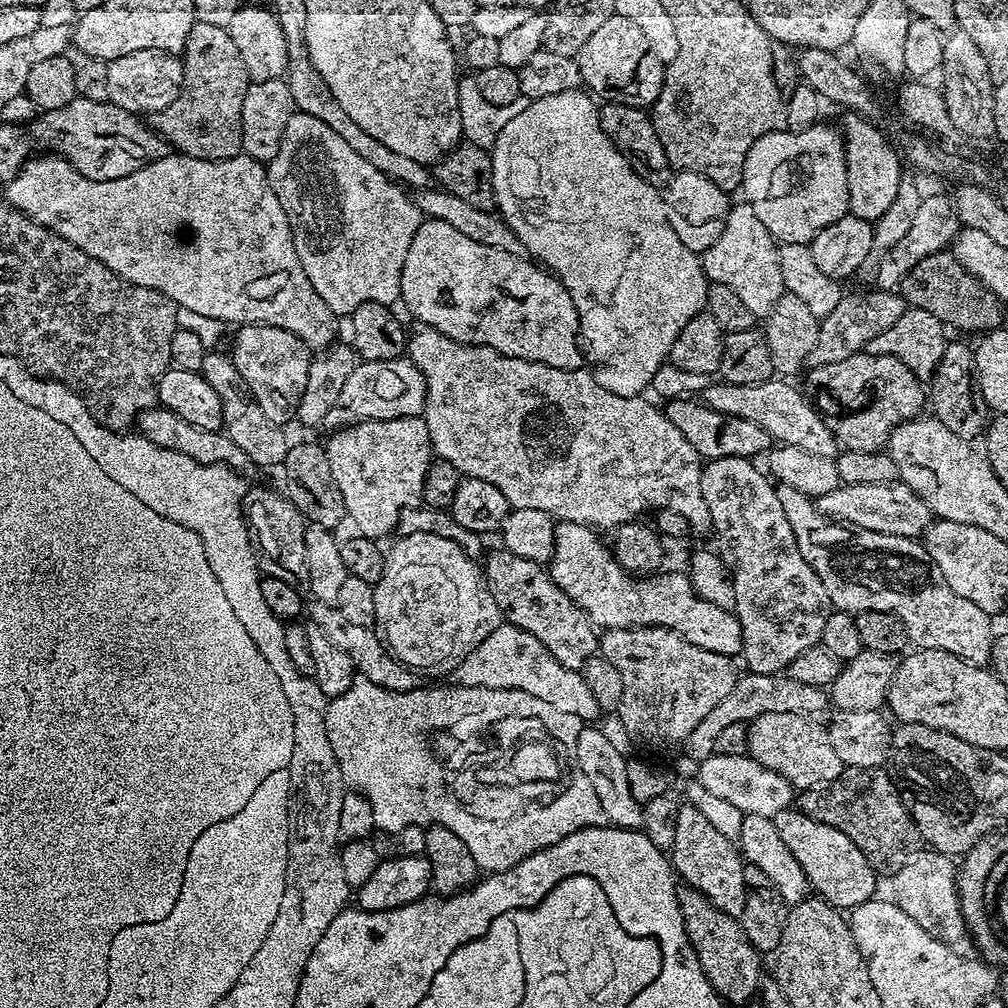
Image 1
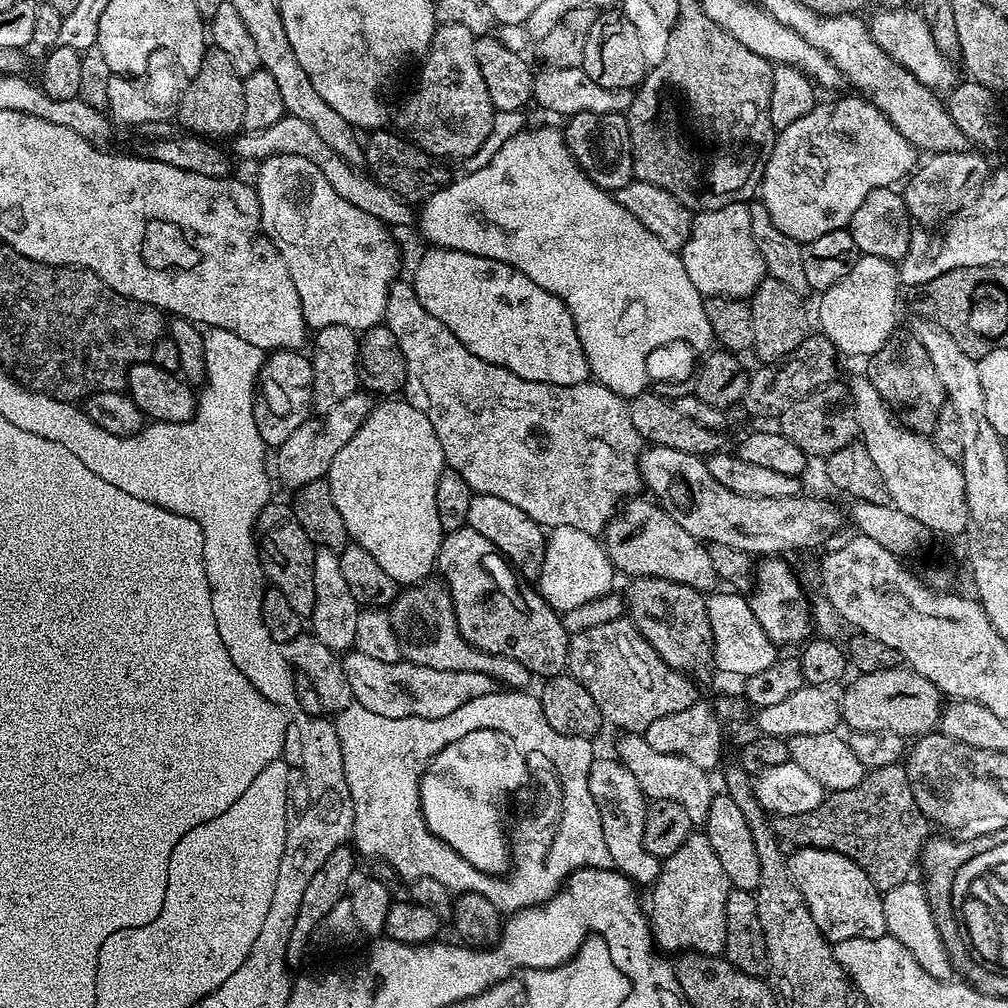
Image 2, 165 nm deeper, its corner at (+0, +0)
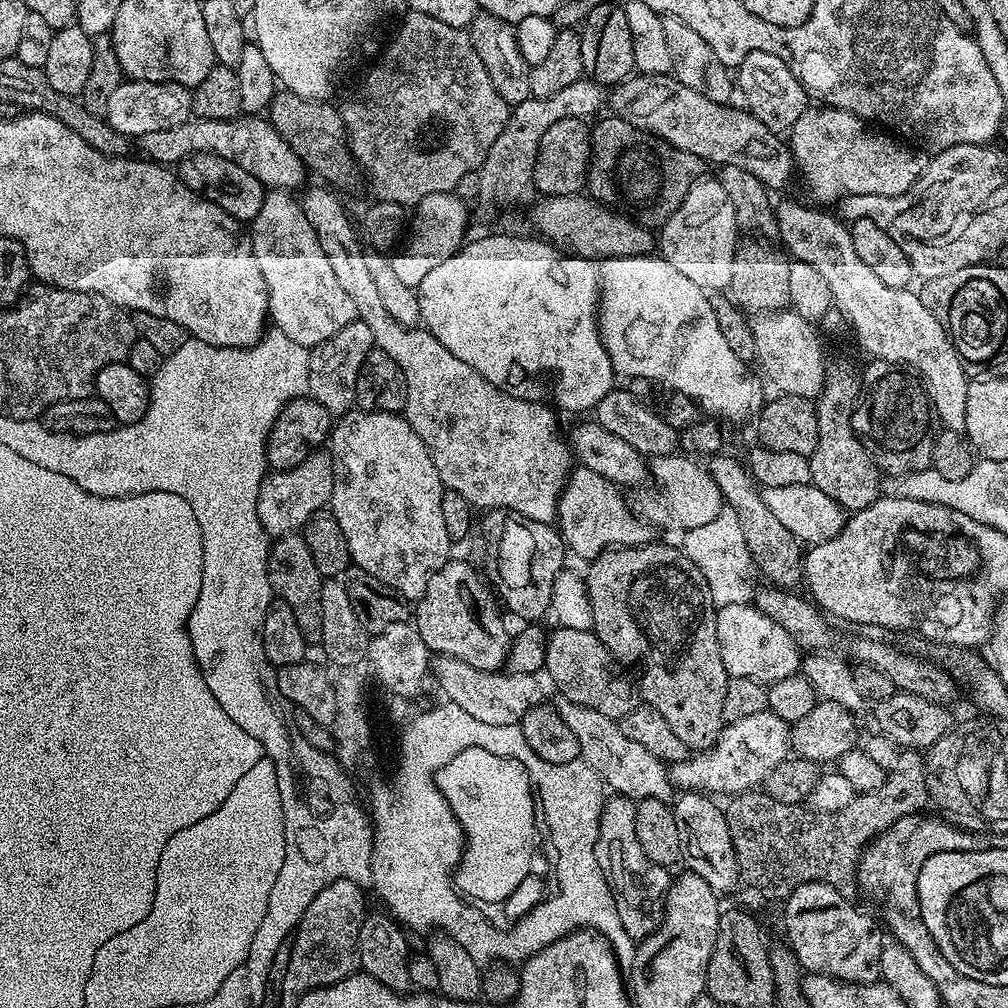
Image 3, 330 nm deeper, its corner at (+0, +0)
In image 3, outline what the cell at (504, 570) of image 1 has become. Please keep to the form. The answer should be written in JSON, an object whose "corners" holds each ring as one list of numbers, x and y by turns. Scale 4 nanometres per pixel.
{"corners":[[456,558,442,565,430,578,426,594,414,604,414,623,429,653,453,656,478,670,501,671,510,651,510,632,508,636,497,597,493,593,492,596,483,578,470,565]]}

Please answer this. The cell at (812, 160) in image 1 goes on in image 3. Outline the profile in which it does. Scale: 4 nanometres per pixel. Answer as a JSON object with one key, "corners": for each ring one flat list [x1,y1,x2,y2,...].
{"corners":[[809,106,802,114,802,118,798,118,798,122,794,122,794,126,790,130,792,162,798,176,804,179,805,186,812,191,814,199,839,202,844,196,850,194,897,196,910,190,910,186,914,186,914,182,926,170,929,157,923,151,917,150,891,135,888,135,889,137,879,136,875,131,879,132,875,127,869,126,861,116,855,116,853,112,847,112,841,108,827,106]]}

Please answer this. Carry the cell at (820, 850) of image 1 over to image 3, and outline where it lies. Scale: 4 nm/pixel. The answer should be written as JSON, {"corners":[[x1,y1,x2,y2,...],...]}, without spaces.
{"corners":[[820,880,798,886,783,901,786,942,805,973,832,976,847,984,874,984,880,980,885,933,880,933,875,922,852,903,834,886]]}

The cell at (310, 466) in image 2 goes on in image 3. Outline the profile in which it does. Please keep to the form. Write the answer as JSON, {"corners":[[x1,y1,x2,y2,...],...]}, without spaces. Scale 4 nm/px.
{"corners":[[324,450,312,452,310,458,298,466,294,466,294,470,282,470,281,472,269,471,258,490,258,516,264,527,264,533,269,538,279,538,299,533,303,529,304,523,315,512,323,512,331,505,333,490,334,470,332,469,332,458]]}

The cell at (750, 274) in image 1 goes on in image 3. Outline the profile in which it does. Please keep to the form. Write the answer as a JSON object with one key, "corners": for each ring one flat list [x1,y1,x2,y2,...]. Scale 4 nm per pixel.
{"corners":[[701,178,692,183,682,206,678,206,678,210,674,210,672,217,659,229,658,252,666,262,670,262,670,266,674,266,674,270,690,278,694,286,724,290,734,278,734,254,742,229,736,220,730,194,722,190,719,179,708,179]]}

